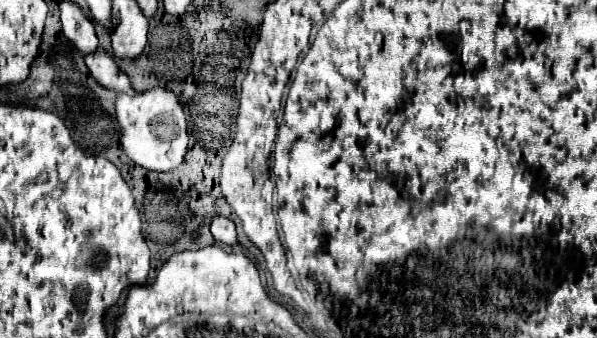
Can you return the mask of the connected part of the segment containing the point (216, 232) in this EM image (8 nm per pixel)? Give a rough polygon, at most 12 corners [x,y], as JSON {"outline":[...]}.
{"outline":[[215,216],[211,234],[221,244],[237,244],[235,224]]}

